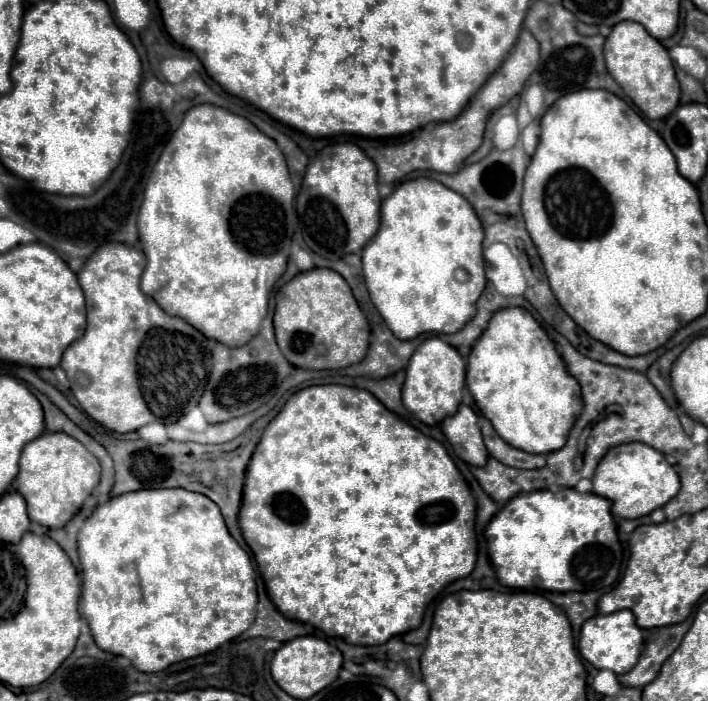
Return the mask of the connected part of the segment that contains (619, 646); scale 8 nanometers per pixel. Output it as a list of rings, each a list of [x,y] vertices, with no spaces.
[[[624,609],[624,611],[616,611],[610,615],[594,615],[590,617],[580,631],[580,641],[578,641],[578,649],[580,655],[590,661],[596,669],[610,669],[614,673],[628,673],[628,669],[632,669],[632,665],[636,665],[640,651],[644,645],[644,637],[642,637],[642,629],[636,625],[636,617],[632,615],[632,611]]]

